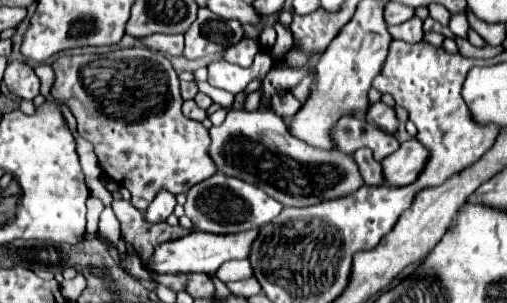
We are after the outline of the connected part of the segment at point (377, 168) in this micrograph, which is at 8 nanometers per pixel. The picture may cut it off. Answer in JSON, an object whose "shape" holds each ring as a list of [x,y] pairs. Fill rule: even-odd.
{"shape":[[[362,148],[362,150],[356,150],[352,156],[354,156],[354,160],[358,162],[360,174],[362,174],[362,178],[364,178],[366,184],[370,184],[370,186],[386,184],[386,182],[382,180],[382,166],[372,158],[372,152],[370,152],[370,150]]]}

